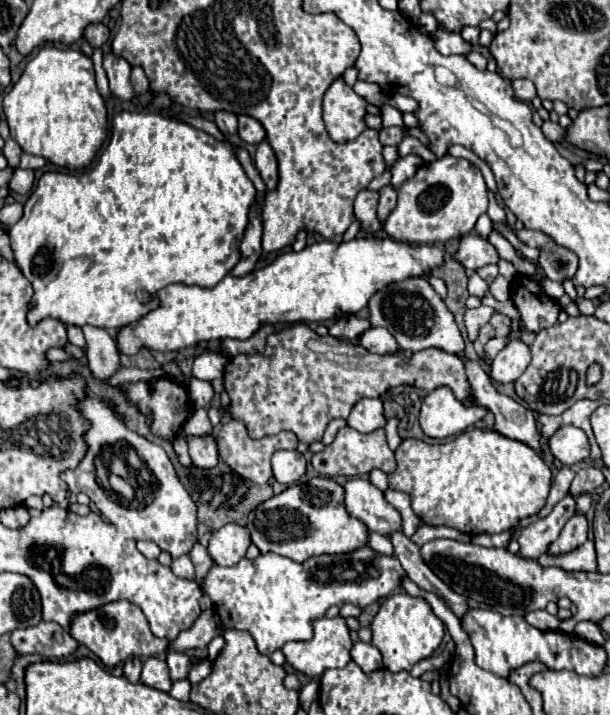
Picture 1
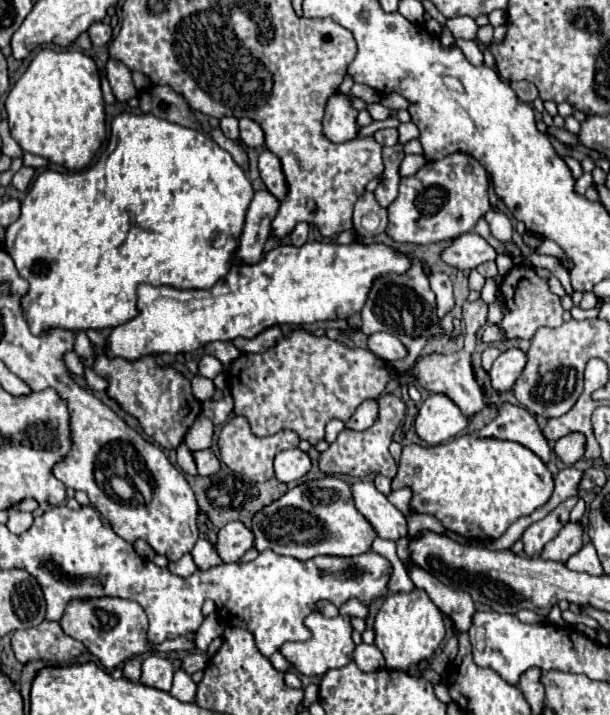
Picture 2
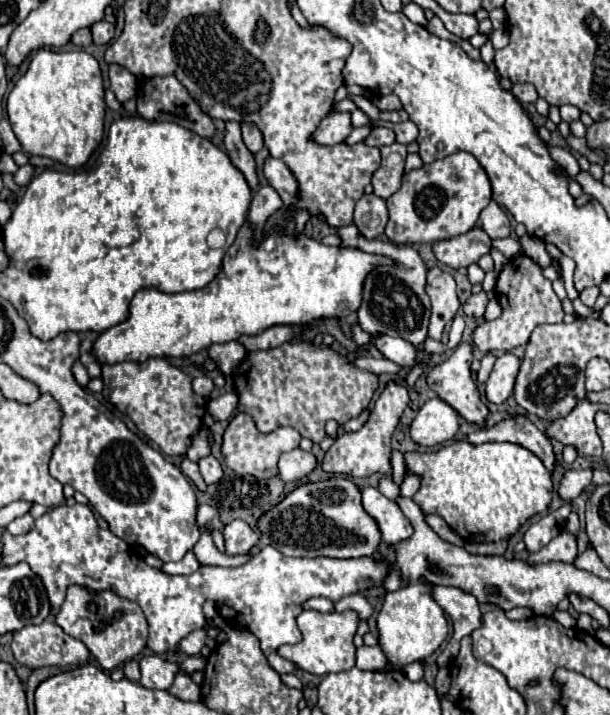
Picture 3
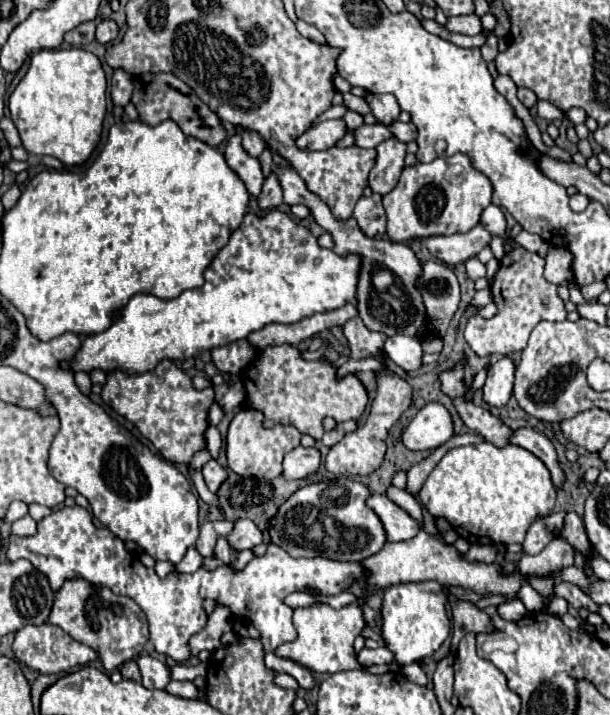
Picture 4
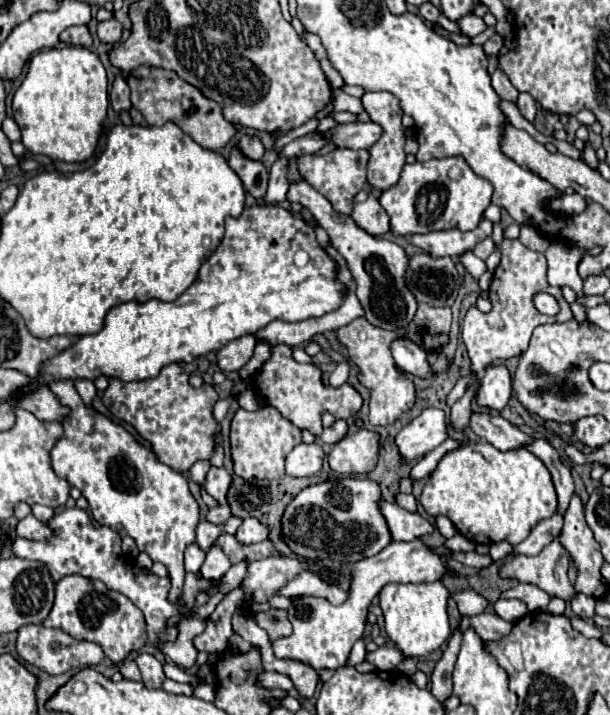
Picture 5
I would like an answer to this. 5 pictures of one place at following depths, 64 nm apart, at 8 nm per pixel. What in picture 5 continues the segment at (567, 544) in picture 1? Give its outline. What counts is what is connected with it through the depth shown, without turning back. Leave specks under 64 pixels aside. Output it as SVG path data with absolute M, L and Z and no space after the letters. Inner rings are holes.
M552 540L538 556L516 556L510 564L502 566L504 578L514 578L518 582L530 582L548 592L550 596L558 596L570 602L576 596L574 584L568 580L568 568L572 558L568 550L558 542Z

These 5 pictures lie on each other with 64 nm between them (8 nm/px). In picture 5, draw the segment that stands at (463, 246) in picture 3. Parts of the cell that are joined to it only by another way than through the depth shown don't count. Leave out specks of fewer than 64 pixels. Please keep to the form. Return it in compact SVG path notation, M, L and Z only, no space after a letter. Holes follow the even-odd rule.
M482 220L474 230L460 232L460 230L444 230L444 232L428 232L428 234L414 234L410 242L430 256L448 256L458 258L468 250L474 250L478 242L492 234L492 222Z

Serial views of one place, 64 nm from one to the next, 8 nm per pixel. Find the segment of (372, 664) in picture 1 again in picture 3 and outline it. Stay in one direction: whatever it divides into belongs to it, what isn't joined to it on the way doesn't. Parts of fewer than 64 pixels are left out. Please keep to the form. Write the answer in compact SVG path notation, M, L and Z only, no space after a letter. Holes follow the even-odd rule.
M360 646L356 650L356 668L360 670L384 670L388 660L378 646Z

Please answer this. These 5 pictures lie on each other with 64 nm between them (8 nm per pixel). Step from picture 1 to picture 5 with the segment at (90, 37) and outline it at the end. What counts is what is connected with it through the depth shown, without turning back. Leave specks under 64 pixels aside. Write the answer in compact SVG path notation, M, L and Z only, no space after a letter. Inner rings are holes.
M114 18L106 20L106 22L100 22L98 24L98 38L102 42L108 42L108 44L116 44L122 36L122 24Z

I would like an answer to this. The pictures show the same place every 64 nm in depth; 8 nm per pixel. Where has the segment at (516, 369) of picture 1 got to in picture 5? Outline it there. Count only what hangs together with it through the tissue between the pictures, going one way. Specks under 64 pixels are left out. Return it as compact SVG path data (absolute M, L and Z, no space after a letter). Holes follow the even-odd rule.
M504 364L490 366L482 378L476 400L480 406L502 410L512 394L512 378Z

